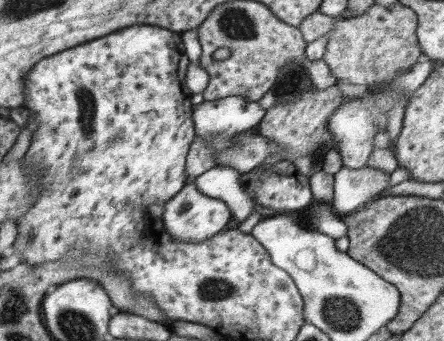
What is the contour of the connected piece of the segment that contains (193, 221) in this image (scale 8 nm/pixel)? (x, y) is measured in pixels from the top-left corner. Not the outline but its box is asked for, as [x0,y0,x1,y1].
[163,177,232,242]

